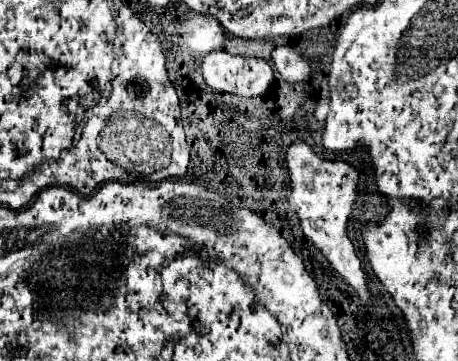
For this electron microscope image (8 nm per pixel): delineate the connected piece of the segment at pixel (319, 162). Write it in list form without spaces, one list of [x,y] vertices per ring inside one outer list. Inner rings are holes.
[[[294,140],[286,150],[286,166],[290,174],[290,196],[288,202],[300,218],[304,236],[322,252],[322,256],[332,264],[332,268],[352,286],[358,300],[370,308],[374,302],[372,292],[368,290],[368,276],[362,270],[362,262],[356,254],[354,242],[348,236],[348,216],[352,214],[358,200],[358,170],[344,160],[326,160],[320,158],[310,144],[304,140]]]

